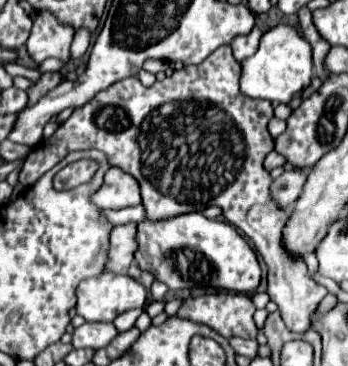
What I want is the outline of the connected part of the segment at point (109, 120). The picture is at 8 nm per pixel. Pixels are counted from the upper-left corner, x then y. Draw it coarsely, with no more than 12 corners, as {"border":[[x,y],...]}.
{"border":[[230,46],[112,84],[26,158],[34,186],[96,148],[146,218],[220,206],[268,266],[288,330],[328,290],[282,248],[272,104]]}

